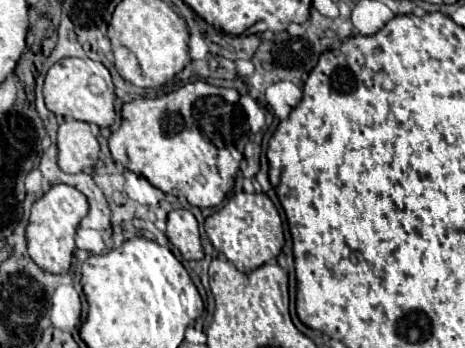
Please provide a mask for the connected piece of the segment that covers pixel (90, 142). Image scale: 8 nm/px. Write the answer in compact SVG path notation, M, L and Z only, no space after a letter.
M64 121L58 127L58 167L64 173L80 173L98 161L100 145L84 121Z

